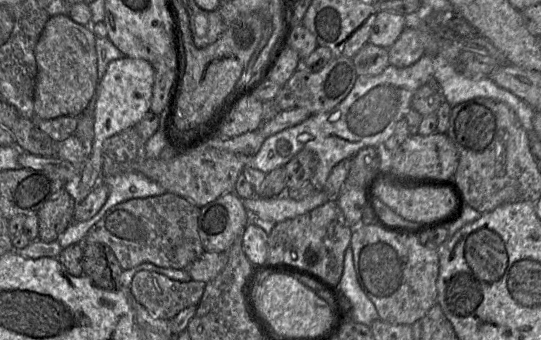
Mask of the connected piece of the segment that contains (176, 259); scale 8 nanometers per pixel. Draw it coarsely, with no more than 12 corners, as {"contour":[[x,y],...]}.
{"contour":[[172,193],[111,209],[83,244],[122,270],[187,269],[201,208]]}

